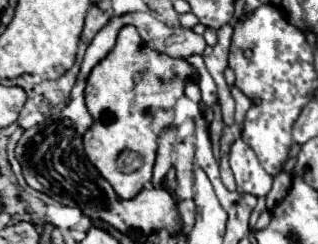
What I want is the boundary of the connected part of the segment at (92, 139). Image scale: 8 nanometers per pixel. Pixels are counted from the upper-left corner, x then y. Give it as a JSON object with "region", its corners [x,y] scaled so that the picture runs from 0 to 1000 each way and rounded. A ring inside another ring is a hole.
{"region":[[[418,102],[374,119],[362,193],[292,275],[267,348],[267,430],[292,480],[292,512],[274,529],[261,594],[280,660],[349,750],[374,807],[418,816],[456,750],[475,742],[494,570],[544,496],[557,398],[575,389],[594,332],[626,340],[613,275],[582,242],[550,242],[450,184],[450,160]],[[381,619],[412,635],[393,652],[393,709],[368,693]]]}

